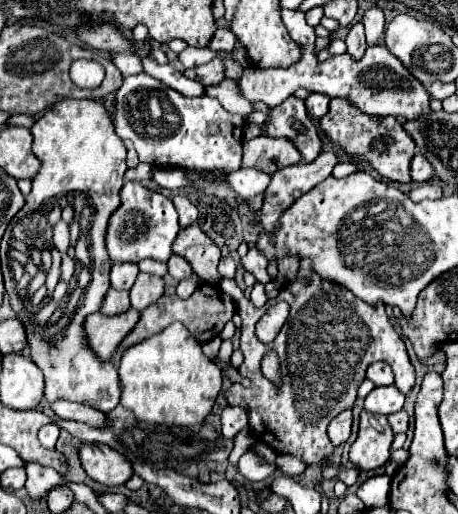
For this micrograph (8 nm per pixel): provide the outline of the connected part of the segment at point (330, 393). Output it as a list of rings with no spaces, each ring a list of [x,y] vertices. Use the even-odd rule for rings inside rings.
[[[301,261],[299,267],[299,279],[287,287],[283,287],[277,295],[277,299],[287,301],[291,305],[291,313],[287,323],[283,325],[283,329],[279,331],[279,335],[275,337],[275,341],[271,343],[261,343],[255,335],[255,323],[259,321],[259,317],[271,307],[275,305],[275,299],[269,299],[263,307],[255,307],[237,287],[237,283],[233,279],[221,279],[219,287],[231,295],[235,299],[237,311],[241,315],[241,351],[245,355],[245,361],[241,365],[241,375],[249,377],[253,381],[251,389],[243,389],[247,391],[247,397],[233,397],[233,385],[227,391],[227,401],[231,407],[239,405],[247,411],[247,419],[249,419],[249,427],[251,427],[251,435],[255,441],[269,445],[275,453],[279,455],[291,455],[291,457],[299,457],[301,461],[305,461],[309,467],[317,465],[321,467],[325,463],[325,459],[331,457],[333,453],[333,443],[327,435],[327,425],[331,423],[333,417],[337,417],[341,411],[349,409],[349,353],[351,359],[353,355],[357,355],[357,361],[353,361],[353,367],[357,367],[357,371],[363,371],[369,367],[369,363],[375,361],[385,361],[389,363],[389,367],[393,369],[395,375],[395,387],[407,395],[413,385],[415,385],[415,369],[409,361],[407,349],[403,339],[397,335],[397,331],[393,329],[393,325],[389,323],[389,317],[385,313],[385,305],[377,303],[377,305],[367,305],[361,299],[357,299],[353,293],[349,293],[343,287],[337,287],[333,283],[327,283],[325,279],[317,277],[311,271],[311,265],[305,261]],[[269,351],[275,351],[279,357],[279,365],[281,365],[281,385],[275,385],[273,381],[265,379],[261,373],[261,361]]]

